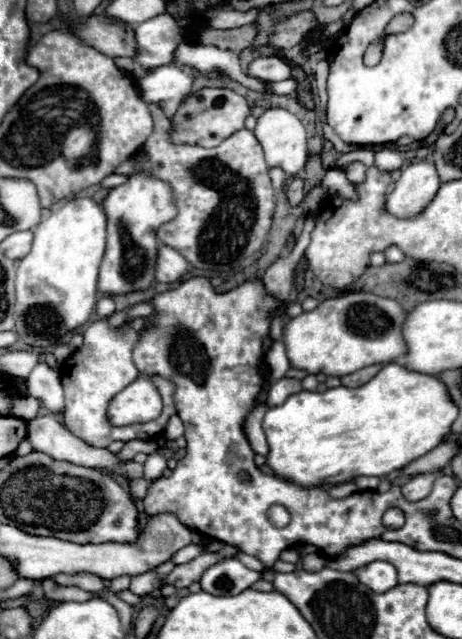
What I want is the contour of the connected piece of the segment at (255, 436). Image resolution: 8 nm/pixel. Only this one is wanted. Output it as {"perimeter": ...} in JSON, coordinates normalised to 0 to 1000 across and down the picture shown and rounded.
{"perimeter":[[[578,631],[556,634],[556,637],[548,640],[548,646],[539,646],[539,659],[530,659],[530,678],[535,678],[535,684],[539,684],[543,700],[548,700],[552,709],[561,709],[561,712],[569,712],[569,715],[578,715],[578,709],[582,709],[578,684],[574,684],[569,671],[565,671],[565,659],[569,659],[578,640],[582,640]]]}

